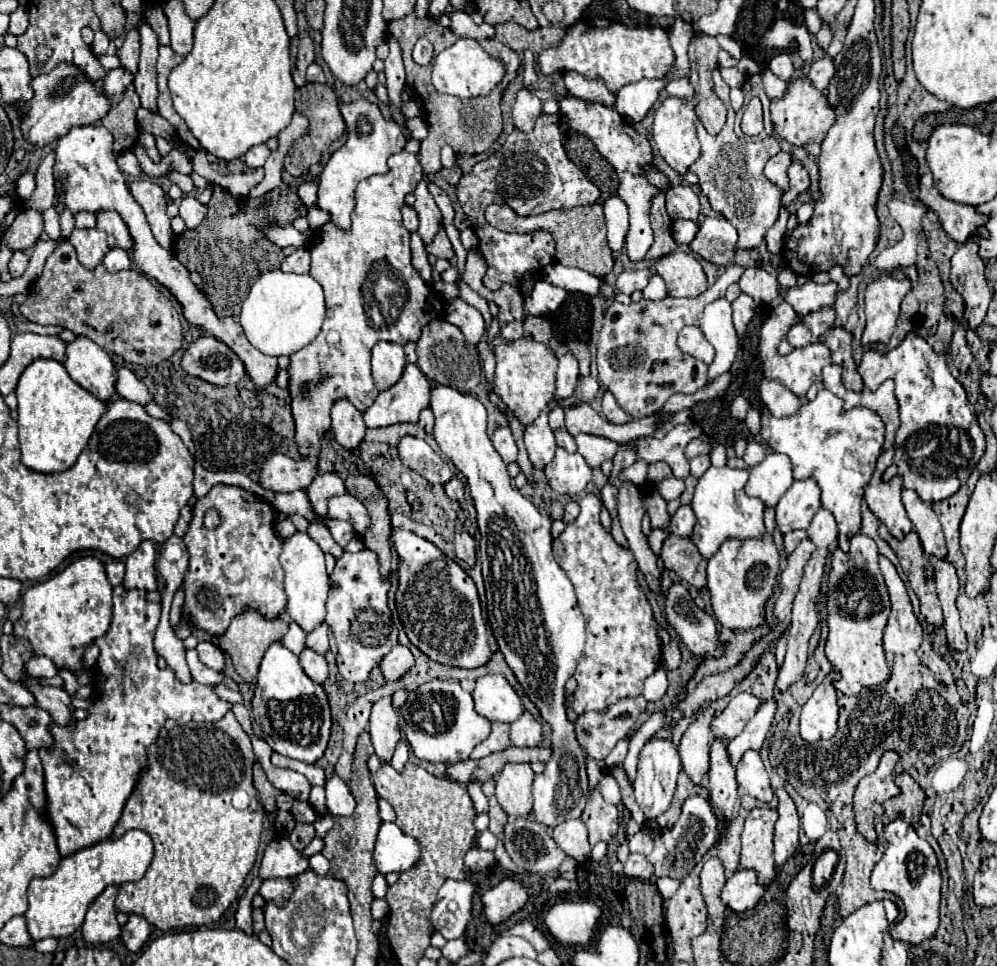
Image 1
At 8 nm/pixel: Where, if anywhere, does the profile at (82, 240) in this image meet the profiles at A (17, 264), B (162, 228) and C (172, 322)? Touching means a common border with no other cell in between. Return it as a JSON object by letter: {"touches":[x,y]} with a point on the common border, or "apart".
{"A":"apart","B":"apart","C":{"touches":[78,259]}}

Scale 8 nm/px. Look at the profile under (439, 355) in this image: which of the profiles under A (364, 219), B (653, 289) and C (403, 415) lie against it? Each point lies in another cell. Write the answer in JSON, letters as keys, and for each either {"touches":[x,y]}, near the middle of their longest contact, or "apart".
{"A":{"touches":[423,328]},"B":"apart","C":{"touches":[422,372]}}

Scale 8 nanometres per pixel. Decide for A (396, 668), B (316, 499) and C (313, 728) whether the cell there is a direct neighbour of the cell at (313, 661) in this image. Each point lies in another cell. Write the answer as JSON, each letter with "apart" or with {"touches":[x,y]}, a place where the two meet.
{"A":"apart","B":"apart","C":{"touches":[306,672]}}

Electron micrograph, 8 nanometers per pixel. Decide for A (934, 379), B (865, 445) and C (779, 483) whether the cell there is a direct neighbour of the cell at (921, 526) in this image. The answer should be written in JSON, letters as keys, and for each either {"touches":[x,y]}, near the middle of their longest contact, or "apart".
{"A":{"touches":[918,494]},"B":"apart","C":"apart"}

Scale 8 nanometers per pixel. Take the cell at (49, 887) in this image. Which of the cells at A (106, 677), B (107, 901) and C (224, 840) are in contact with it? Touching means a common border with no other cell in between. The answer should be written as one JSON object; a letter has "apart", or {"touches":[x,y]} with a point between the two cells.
{"A":{"touches":[87,846]},"B":{"touches":[94,900]},"C":{"touches":[152,857]}}

